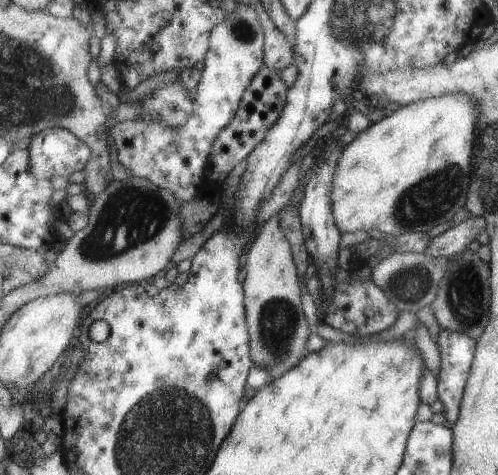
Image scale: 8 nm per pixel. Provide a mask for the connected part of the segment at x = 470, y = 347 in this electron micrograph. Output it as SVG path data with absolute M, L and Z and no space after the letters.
M445 329L439 331L436 344L441 354L437 396L445 405L442 414L446 425L453 428L460 415L478 344L467 334L452 333Z

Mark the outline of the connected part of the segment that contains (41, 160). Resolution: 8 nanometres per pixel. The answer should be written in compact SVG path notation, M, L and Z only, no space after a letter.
M53 127L37 133L28 144L30 172L38 179L71 176L84 170L93 151L70 130Z

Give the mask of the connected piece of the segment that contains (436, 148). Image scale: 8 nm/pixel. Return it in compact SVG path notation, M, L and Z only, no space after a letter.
M453 93L443 95L442 97L430 98L424 101L415 101L397 109L394 113L389 113L381 121L375 122L368 129L361 131L357 136L344 148L340 159L338 160L338 168L334 172L334 188L330 190L334 208L334 217L341 232L355 232L355 230L379 230L387 236L394 237L404 235L405 233L431 232L432 226L445 224L449 220L459 219L466 210L468 194L473 181L473 158L474 158L474 142L477 140L478 120L482 113L482 104L478 99L473 99L468 94Z

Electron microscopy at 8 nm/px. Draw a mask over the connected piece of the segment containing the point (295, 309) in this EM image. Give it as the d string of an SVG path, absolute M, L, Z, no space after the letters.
M277 214L265 221L258 232L256 238L250 246L245 259L245 268L247 270L244 283L245 304L250 330L250 345L253 360L258 367L270 369L270 380L276 381L278 378L285 376L292 368L295 368L310 353L307 350L307 342L313 334L320 333L317 325L309 324L301 296L305 291L297 272L297 264L293 260L293 250L291 244L281 228Z

